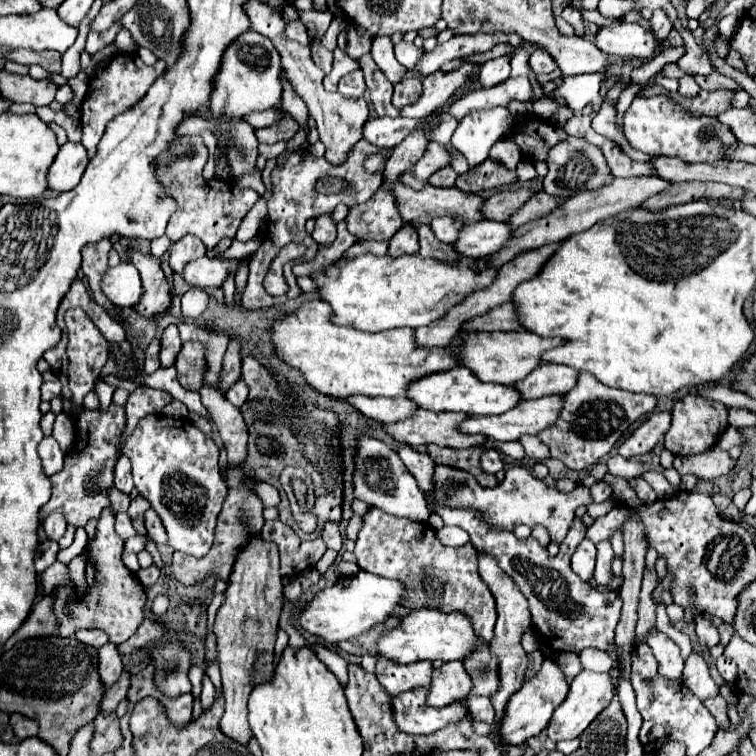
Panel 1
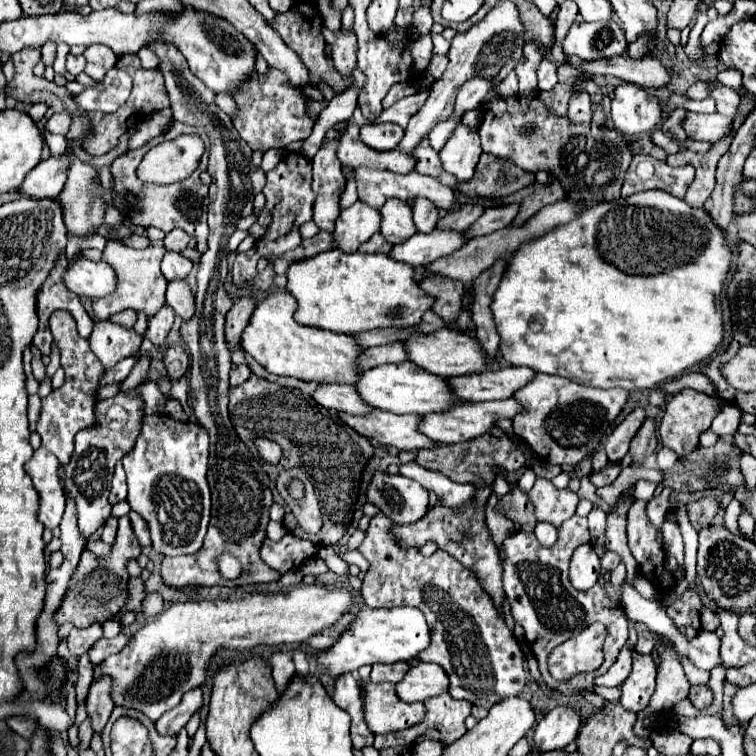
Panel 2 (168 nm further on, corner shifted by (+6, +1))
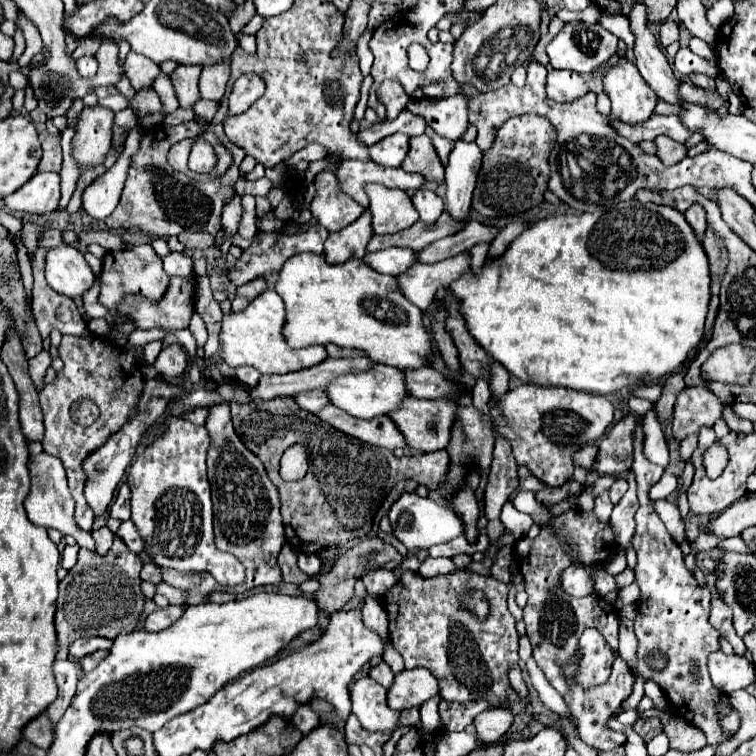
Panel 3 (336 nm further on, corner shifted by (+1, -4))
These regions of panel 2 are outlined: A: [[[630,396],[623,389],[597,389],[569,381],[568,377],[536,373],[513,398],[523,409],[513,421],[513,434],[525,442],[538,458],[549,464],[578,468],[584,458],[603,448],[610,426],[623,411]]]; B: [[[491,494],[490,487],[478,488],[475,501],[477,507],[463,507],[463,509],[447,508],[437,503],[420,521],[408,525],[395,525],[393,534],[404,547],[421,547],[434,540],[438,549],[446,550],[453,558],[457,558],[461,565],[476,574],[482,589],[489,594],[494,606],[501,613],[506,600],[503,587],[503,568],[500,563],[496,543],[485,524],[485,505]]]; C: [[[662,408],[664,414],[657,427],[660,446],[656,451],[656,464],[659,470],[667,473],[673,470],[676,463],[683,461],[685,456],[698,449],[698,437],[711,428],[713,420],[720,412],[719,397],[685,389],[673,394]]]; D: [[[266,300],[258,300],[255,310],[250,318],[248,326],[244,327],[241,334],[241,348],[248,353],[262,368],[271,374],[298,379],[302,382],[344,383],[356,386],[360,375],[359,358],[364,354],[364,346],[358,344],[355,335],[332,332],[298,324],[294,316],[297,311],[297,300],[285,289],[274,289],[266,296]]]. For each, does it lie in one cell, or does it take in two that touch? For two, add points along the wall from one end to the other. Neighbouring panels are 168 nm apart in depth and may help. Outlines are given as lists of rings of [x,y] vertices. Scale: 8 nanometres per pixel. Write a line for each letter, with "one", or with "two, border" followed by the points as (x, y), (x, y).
A: one
B: one
C: two, border (660, 446), (669, 447), (680, 460)
D: one

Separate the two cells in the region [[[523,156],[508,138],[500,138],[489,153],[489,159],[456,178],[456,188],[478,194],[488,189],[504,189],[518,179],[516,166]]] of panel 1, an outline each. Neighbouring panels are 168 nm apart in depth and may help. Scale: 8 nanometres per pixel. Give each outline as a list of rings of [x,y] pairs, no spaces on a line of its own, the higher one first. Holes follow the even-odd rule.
[[[500,138],[494,146],[492,146],[489,153],[489,159],[502,163],[506,168],[515,170],[518,162],[522,160],[523,156],[515,146],[515,143],[510,142],[508,138]]]
[[[486,159],[480,165],[470,168],[456,178],[456,188],[478,194],[488,189],[504,189],[509,184],[515,183],[518,177],[516,170],[506,168],[502,163],[493,159]]]

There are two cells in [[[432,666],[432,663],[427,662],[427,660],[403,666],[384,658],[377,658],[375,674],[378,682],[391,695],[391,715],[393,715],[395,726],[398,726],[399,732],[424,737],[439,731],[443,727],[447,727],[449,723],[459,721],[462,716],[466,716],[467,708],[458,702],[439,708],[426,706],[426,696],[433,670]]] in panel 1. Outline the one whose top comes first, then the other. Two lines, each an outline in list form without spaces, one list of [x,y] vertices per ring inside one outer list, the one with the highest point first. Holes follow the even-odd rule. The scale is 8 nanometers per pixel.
[[[377,658],[375,674],[388,694],[396,696],[404,691],[410,691],[411,688],[429,688],[432,666],[427,660],[403,666],[384,658]]]
[[[416,687],[391,696],[391,715],[399,732],[424,737],[466,716],[467,708],[458,702],[439,708],[426,706],[427,691],[427,687]]]

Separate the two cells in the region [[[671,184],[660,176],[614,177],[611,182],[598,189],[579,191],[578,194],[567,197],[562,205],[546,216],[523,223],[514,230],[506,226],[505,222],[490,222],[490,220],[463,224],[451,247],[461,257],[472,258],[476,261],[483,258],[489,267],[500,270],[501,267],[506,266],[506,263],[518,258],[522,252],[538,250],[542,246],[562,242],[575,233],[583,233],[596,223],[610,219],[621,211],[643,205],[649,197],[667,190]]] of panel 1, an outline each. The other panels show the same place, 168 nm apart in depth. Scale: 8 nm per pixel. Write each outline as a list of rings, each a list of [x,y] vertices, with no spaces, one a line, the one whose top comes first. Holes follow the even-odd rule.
[[[639,176],[631,178],[614,177],[611,182],[598,189],[579,191],[578,194],[567,197],[562,205],[549,212],[546,216],[523,223],[522,226],[514,228],[510,239],[503,243],[502,249],[495,251],[483,258],[489,267],[500,270],[506,263],[518,258],[522,252],[538,250],[538,248],[562,242],[574,235],[583,233],[600,221],[610,219],[621,211],[628,211],[644,204],[649,197],[656,195],[671,186],[671,182],[665,181],[660,176]]]
[[[482,220],[463,224],[451,247],[459,256],[477,261],[502,249],[512,233],[512,227],[506,226],[505,222]]]

